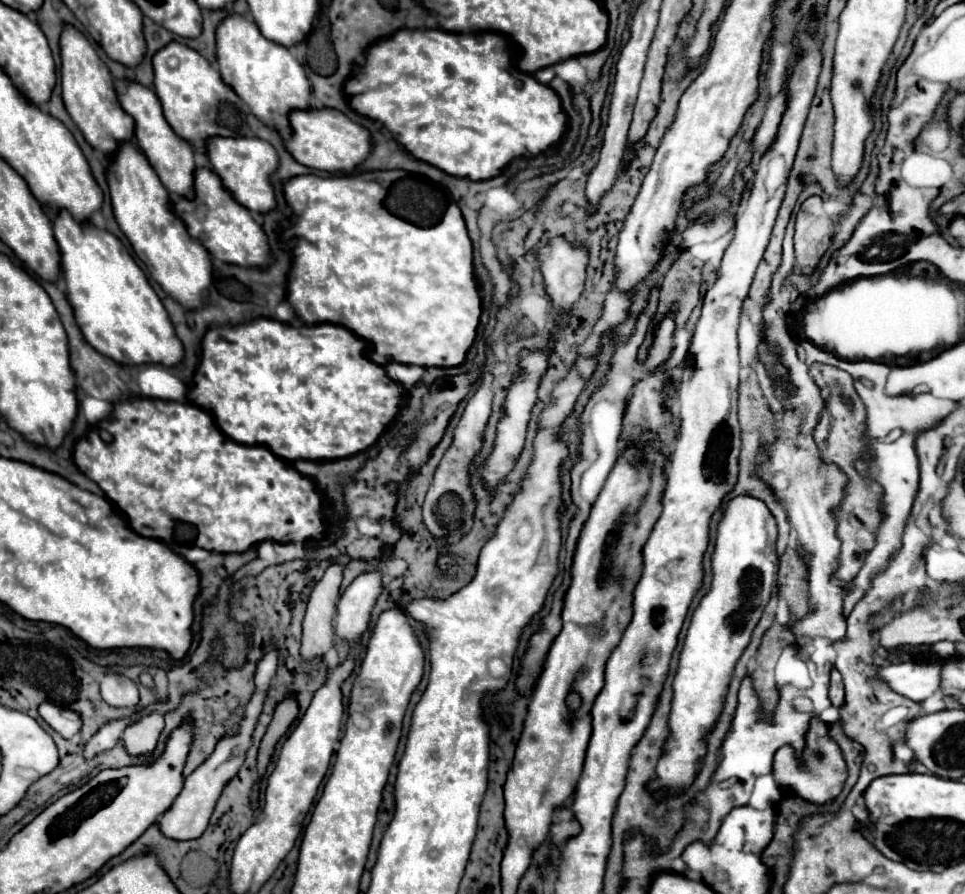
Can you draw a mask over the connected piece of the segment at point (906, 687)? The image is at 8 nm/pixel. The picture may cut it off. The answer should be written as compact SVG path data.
M925 661L891 663L885 667L877 667L875 677L885 681L891 687L891 691L917 703L939 691L939 671L935 663Z

